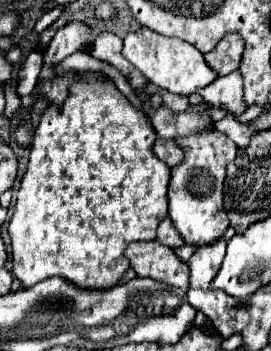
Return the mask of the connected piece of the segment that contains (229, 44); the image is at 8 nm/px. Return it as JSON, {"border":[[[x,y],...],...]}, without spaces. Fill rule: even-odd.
{"border":[[[227,35],[211,53],[205,55],[205,61],[213,71],[217,71],[217,75],[229,75],[231,71],[239,69],[241,53],[243,39],[239,35]]]}

